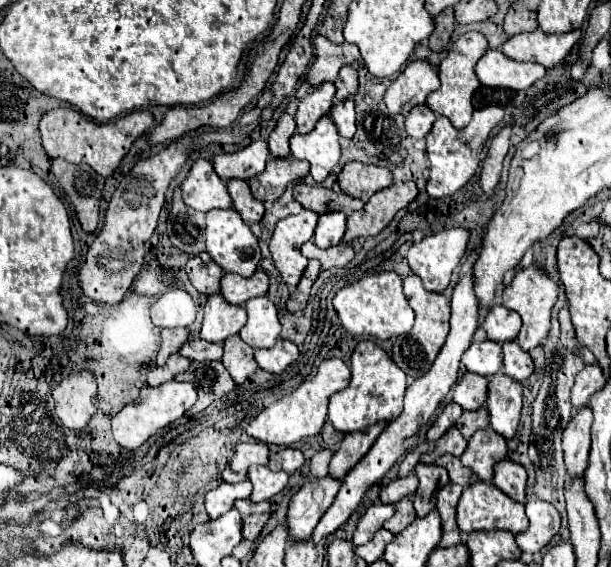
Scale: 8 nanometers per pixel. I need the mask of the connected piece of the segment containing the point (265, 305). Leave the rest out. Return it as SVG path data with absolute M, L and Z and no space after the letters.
M254 297L246 301L248 323L242 327L240 337L254 349L272 347L280 337L280 321L274 303L268 297Z

